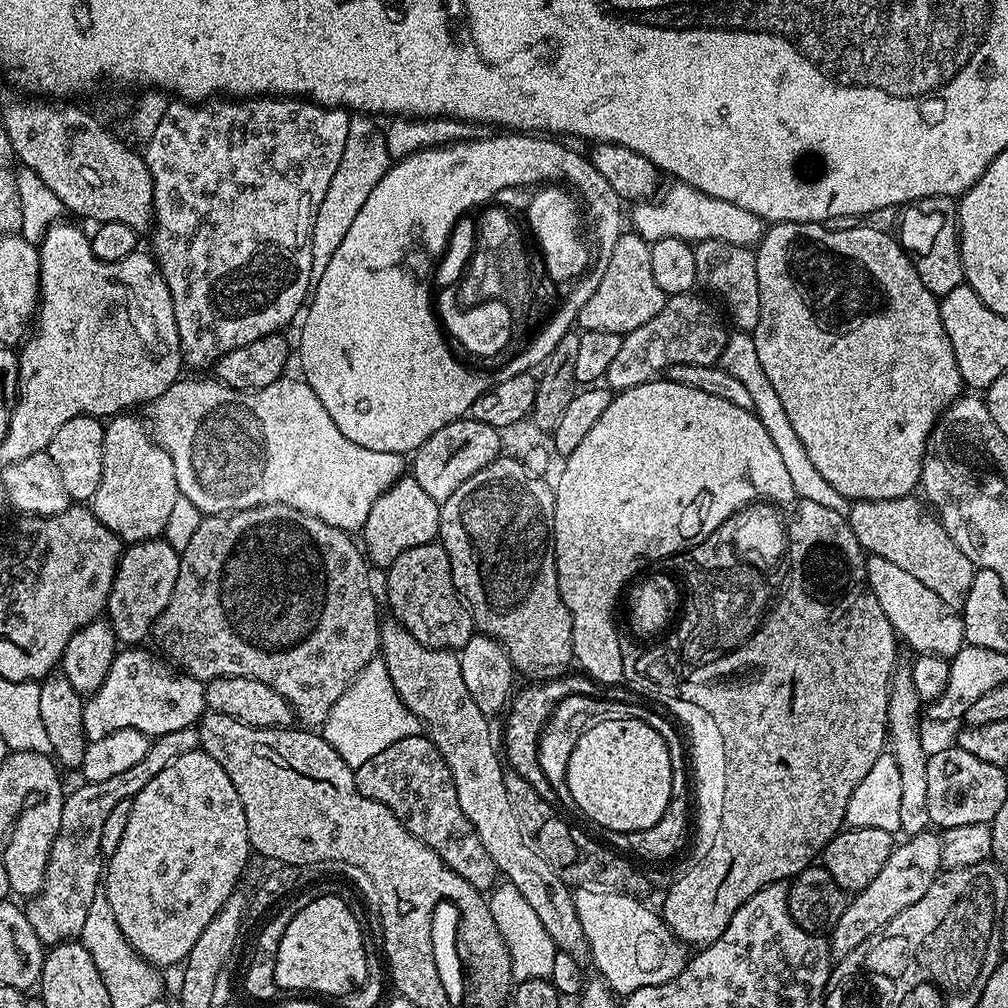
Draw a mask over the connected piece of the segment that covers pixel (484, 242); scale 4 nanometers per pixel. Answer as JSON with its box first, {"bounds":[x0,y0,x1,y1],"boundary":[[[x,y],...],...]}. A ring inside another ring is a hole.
{"bounds":[456,204,534,370],"boundary":[[[492,204],[485,207],[477,221],[479,234],[476,248],[463,279],[456,290],[456,296],[462,306],[472,308],[486,301],[502,301],[511,311],[513,326],[511,339],[497,355],[481,359],[480,364],[490,370],[498,370],[508,365],[524,348],[528,336],[528,324],[534,308],[534,292],[529,278],[530,268],[525,258],[524,242],[517,222],[511,214]],[[508,264],[508,272],[504,269]]]}

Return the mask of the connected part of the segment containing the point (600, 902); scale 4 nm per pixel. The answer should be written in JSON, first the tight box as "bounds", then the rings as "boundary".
{"bounds":[574,886,690,998],"boundary":[[[599,886],[577,887],[574,895],[578,922],[582,922],[592,951],[592,964],[613,993],[626,998],[642,986],[665,984],[682,974],[690,959],[689,949],[670,931],[663,915],[651,912],[643,899]]]}

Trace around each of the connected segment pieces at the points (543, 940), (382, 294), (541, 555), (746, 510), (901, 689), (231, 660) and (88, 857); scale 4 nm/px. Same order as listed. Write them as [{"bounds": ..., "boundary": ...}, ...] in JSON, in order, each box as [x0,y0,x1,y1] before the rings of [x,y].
[{"bounds":[488,882,558,982],"boundary":[[[507,882],[499,883],[489,895],[488,908],[491,916],[510,950],[512,977],[517,982],[528,981],[530,978],[549,979],[554,968],[554,958],[558,951],[550,934],[543,929],[538,914],[530,907],[530,902],[523,898],[518,888]]]},{"bounds":[300,134,622,453],"boundary":[[[540,134],[500,135],[504,136],[485,135],[483,138],[445,144],[442,148],[427,148],[410,154],[404,160],[395,161],[378,186],[370,190],[370,198],[366,198],[362,210],[358,210],[358,218],[354,218],[350,230],[346,230],[346,238],[342,238],[338,250],[334,250],[334,258],[326,262],[326,270],[322,270],[315,281],[310,303],[303,313],[304,325],[300,328],[300,368],[304,371],[301,372],[302,378],[310,390],[318,394],[318,402],[322,402],[322,406],[326,406],[326,414],[334,418],[334,426],[338,426],[338,430],[342,430],[350,442],[358,442],[358,446],[366,446],[366,450],[415,453],[422,442],[430,438],[430,434],[438,434],[442,426],[450,426],[450,422],[465,419],[477,398],[490,387],[490,380],[484,376],[475,376],[466,365],[456,361],[455,354],[448,349],[449,341],[439,319],[428,316],[424,276],[428,276],[431,256],[438,246],[443,245],[443,238],[449,237],[451,219],[456,212],[464,212],[464,208],[468,208],[468,204],[476,204],[476,200],[487,205],[497,199],[495,196],[499,192],[507,188],[520,188],[523,184],[573,184],[588,199],[586,212],[592,215],[596,223],[594,267],[571,285],[572,293],[568,301],[561,306],[556,320],[550,321],[544,332],[545,345],[562,342],[562,338],[573,331],[576,315],[590,294],[598,290],[602,274],[606,274],[610,254],[614,254],[614,242],[618,242],[622,231],[622,201],[614,186],[610,186],[610,182],[598,174],[587,155],[579,156],[574,149],[559,144],[556,141],[559,139],[545,138]]]},{"bounds":[439,454,573,678],"boundary":[[[507,454],[496,457],[494,462],[482,466],[478,474],[466,478],[450,498],[446,498],[440,504],[440,534],[439,543],[444,545],[446,554],[450,558],[450,570],[454,578],[454,586],[460,593],[460,599],[468,605],[468,611],[472,614],[472,623],[483,635],[494,638],[506,650],[513,669],[517,673],[525,672],[530,678],[555,678],[565,671],[569,663],[573,663],[572,654],[572,619],[566,602],[562,602],[562,594],[558,586],[558,574],[556,573],[556,549],[552,547],[552,519],[554,518],[555,491],[550,487],[547,479],[530,474],[526,466],[519,459],[511,460]]]},{"bounds":[691,502,786,577],"boundary":[[[771,502],[747,504],[738,509],[710,538],[706,538],[691,553],[697,569],[733,571],[743,568],[758,570],[758,574],[767,577],[776,559],[786,552],[786,520],[780,517],[781,509]]]},{"bounds":[886,667,932,836],"boundary":[[[897,667],[896,671],[892,673],[892,684],[888,687],[888,739],[886,744],[891,754],[894,755],[902,778],[900,830],[906,836],[927,831],[932,824],[926,801],[926,766],[929,755],[927,750],[924,750],[924,740],[920,737],[920,714],[922,718],[922,702],[918,698],[918,690],[914,690],[911,667]]]},{"bounds":[150,504,382,729],"boundary":[[[267,504],[223,516],[204,516],[198,530],[194,530],[194,538],[190,538],[190,546],[186,546],[180,553],[180,569],[178,582],[174,582],[174,594],[170,594],[166,610],[158,614],[152,627],[150,636],[153,641],[156,639],[155,647],[175,667],[187,672],[196,680],[207,682],[223,676],[245,676],[258,682],[266,682],[270,690],[276,690],[278,694],[282,694],[282,698],[286,698],[295,719],[305,729],[319,729],[326,722],[331,708],[352,684],[352,680],[370,661],[377,659],[380,650],[382,615],[380,616],[379,610],[376,609],[376,596],[372,593],[372,580],[368,577],[370,564],[365,553],[358,547],[357,541],[355,544],[352,540],[355,539],[349,533],[322,522],[322,518],[302,514],[302,510],[294,510],[294,506],[285,504]]]},{"bounds":[26,727,200,946],"boundary":[[[195,727],[182,730],[170,730],[170,734],[162,734],[151,741],[146,758],[130,766],[122,774],[114,774],[114,778],[106,778],[106,782],[94,782],[93,784],[81,783],[81,788],[76,788],[67,793],[62,806],[62,822],[60,833],[54,838],[54,846],[50,850],[50,858],[46,866],[46,878],[42,882],[42,890],[27,901],[26,911],[30,926],[34,926],[34,934],[38,934],[40,943],[45,946],[63,944],[66,940],[76,940],[81,935],[89,913],[90,902],[93,901],[95,892],[102,888],[102,857],[100,843],[102,842],[102,826],[106,822],[106,814],[118,806],[118,802],[137,796],[146,786],[146,782],[152,781],[157,774],[162,774],[174,758],[182,758],[182,754],[190,754],[200,748],[200,733]]]}]

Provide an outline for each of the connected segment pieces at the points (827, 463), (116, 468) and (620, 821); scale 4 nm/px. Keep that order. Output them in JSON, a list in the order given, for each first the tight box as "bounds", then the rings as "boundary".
[{"bounds":[751,222,962,502],"boundary":[[[776,222],[765,231],[764,236],[755,249],[757,258],[758,272],[758,289],[761,298],[761,314],[755,331],[751,333],[754,347],[758,354],[758,359],[762,364],[762,370],[766,372],[770,378],[771,385],[774,386],[775,393],[782,401],[782,406],[786,409],[786,418],[790,418],[790,424],[794,426],[794,432],[798,434],[798,438],[802,441],[802,446],[806,446],[806,454],[810,457],[810,462],[814,462],[814,466],[818,469],[818,474],[822,474],[822,478],[826,478],[826,482],[830,482],[830,486],[834,486],[834,490],[838,490],[838,494],[842,494],[846,499],[853,502],[857,500],[889,500],[890,498],[902,498],[903,496],[911,496],[917,491],[920,484],[920,475],[924,469],[924,457],[928,451],[928,441],[931,437],[933,428],[936,427],[936,421],[944,415],[948,407],[957,400],[962,394],[962,381],[960,371],[958,370],[958,362],[954,358],[954,346],[950,346],[950,338],[946,334],[946,326],[942,326],[942,314],[940,313],[940,300],[931,292],[926,290],[925,283],[922,278],[918,278],[918,270],[912,265],[912,259],[908,257],[904,247],[900,245],[899,239],[895,235],[883,232],[882,230],[870,230],[867,226],[860,228],[836,228],[840,226],[825,226],[820,222],[803,224],[802,222]]]},{"bounds":[90,414,181,544],"boundary":[[[117,414],[104,424],[102,438],[102,482],[98,482],[98,490],[90,501],[90,507],[96,520],[102,522],[122,542],[137,544],[142,540],[154,540],[163,537],[166,521],[174,502],[181,496],[178,490],[178,478],[174,478],[174,462],[170,462],[170,454],[157,444],[149,425],[136,414]]]},{"bounds":[568,718,671,834],"boundary":[[[601,718],[588,725],[578,738],[570,754],[568,785],[576,803],[575,811],[581,812],[608,832],[627,834],[654,825],[671,800],[671,760],[667,742],[658,731],[642,721],[614,721]]]}]

